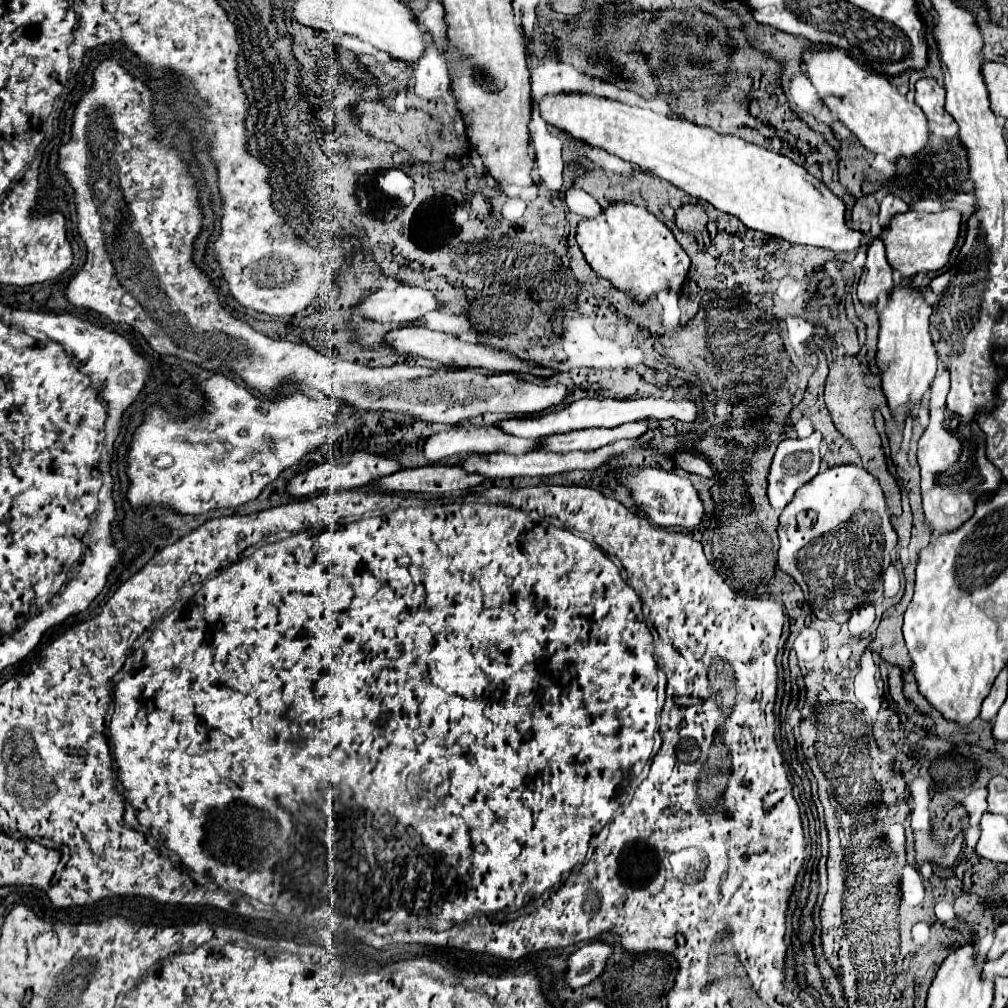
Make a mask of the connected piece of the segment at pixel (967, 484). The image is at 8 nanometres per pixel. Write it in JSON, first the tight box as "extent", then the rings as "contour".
{"extent":[918,367,1002,533],"contour":[[[946,367],[940,369],[932,381],[932,401],[930,401],[930,425],[918,441],[918,465],[922,475],[922,505],[926,513],[926,523],[932,533],[954,531],[962,521],[970,519],[974,513],[974,503],[980,495],[998,489],[1002,483],[1002,473],[996,469],[984,451],[984,433],[978,429],[974,419],[958,417],[946,407],[946,395],[950,391],[950,373]]]}

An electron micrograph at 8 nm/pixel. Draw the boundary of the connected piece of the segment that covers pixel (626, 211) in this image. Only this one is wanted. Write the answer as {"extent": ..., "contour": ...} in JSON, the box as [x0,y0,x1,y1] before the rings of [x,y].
{"extent":[576,201,690,303],"contour":[[[628,201],[610,203],[598,217],[580,221],[576,227],[576,243],[598,275],[612,281],[614,287],[632,293],[638,303],[646,303],[662,289],[680,293],[682,283],[688,277],[690,259],[672,231],[646,207]]]}

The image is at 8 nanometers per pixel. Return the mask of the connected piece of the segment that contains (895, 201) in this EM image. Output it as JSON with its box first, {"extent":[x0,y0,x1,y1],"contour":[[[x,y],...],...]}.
{"extent":[878,193,910,227],"contour":[[[888,193],[880,203],[880,213],[878,213],[880,227],[886,227],[890,223],[890,217],[894,217],[894,213],[906,213],[906,211],[910,211],[908,203],[904,203],[894,193]]]}

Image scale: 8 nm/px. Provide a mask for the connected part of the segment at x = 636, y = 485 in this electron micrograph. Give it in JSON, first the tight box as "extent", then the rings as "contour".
{"extent":[616,469,704,529],"contour":[[[618,469],[616,477],[632,491],[636,505],[646,517],[660,527],[684,527],[696,529],[704,519],[704,503],[698,497],[698,489],[686,477],[666,473],[662,469]]]}

